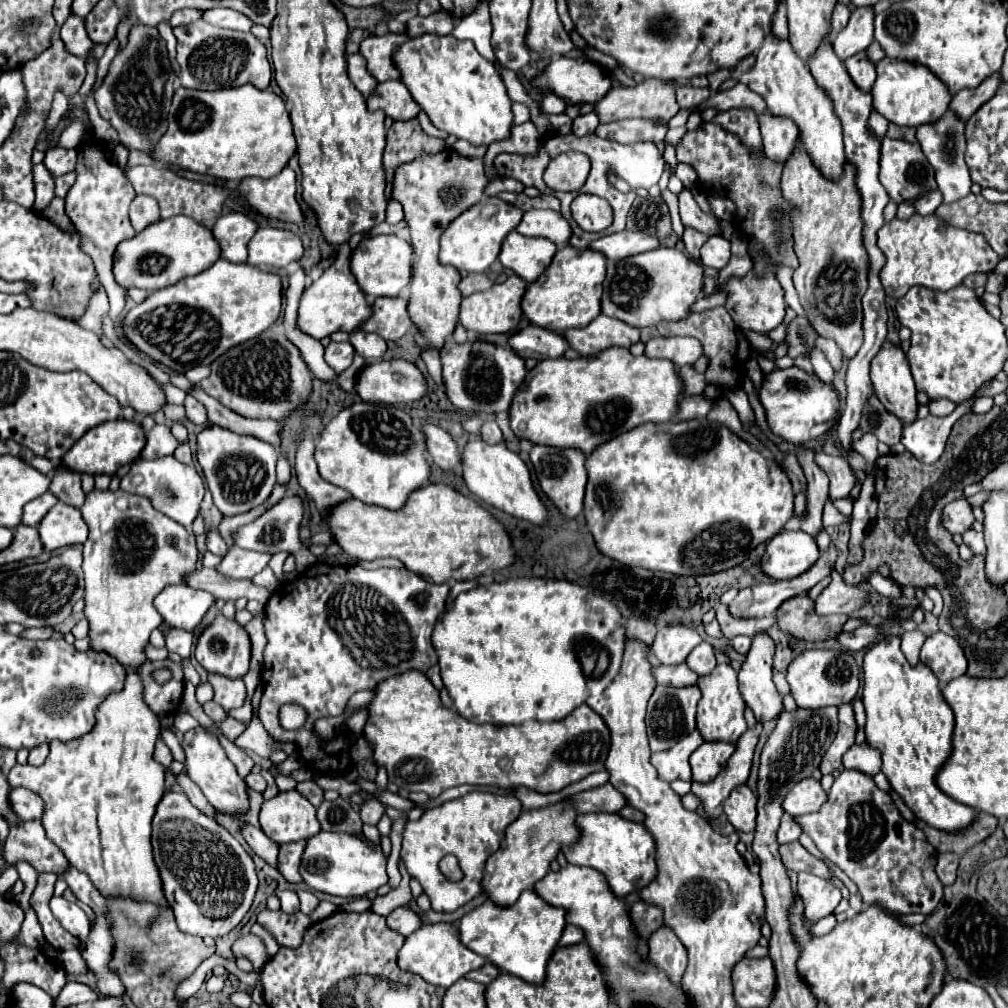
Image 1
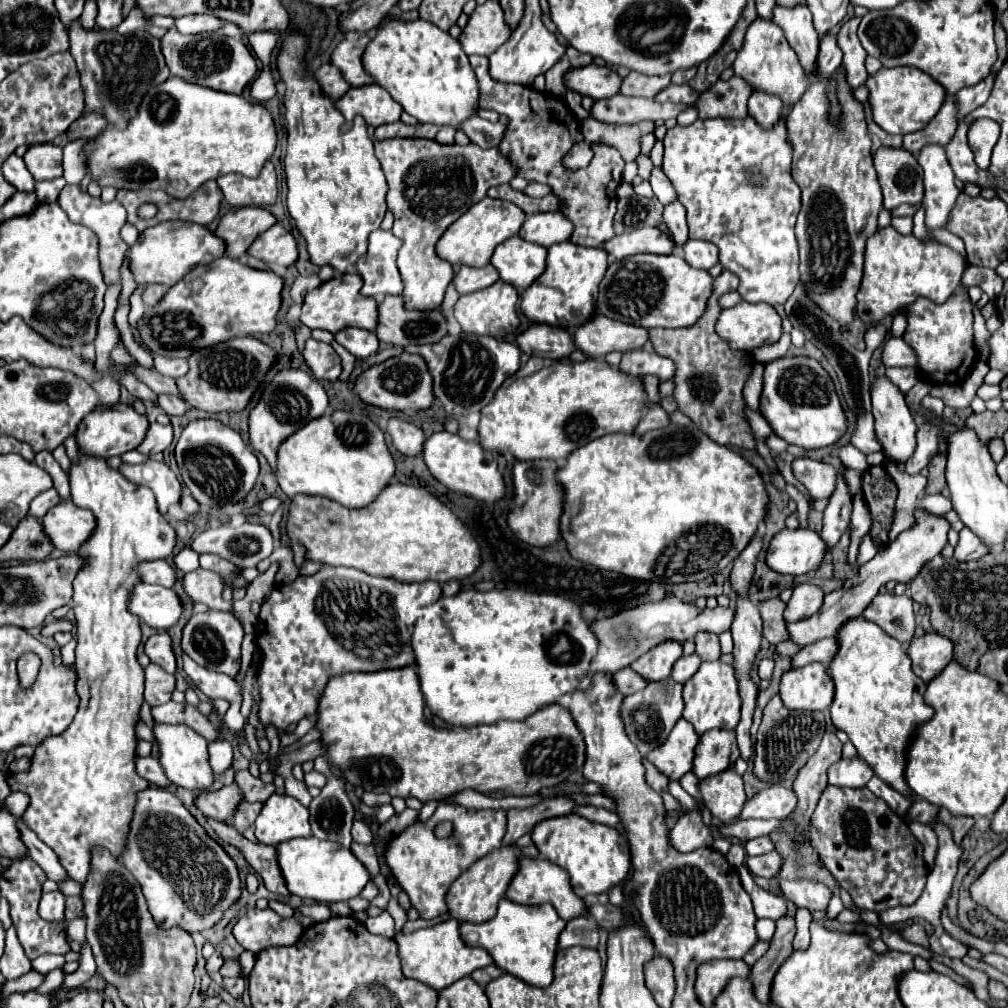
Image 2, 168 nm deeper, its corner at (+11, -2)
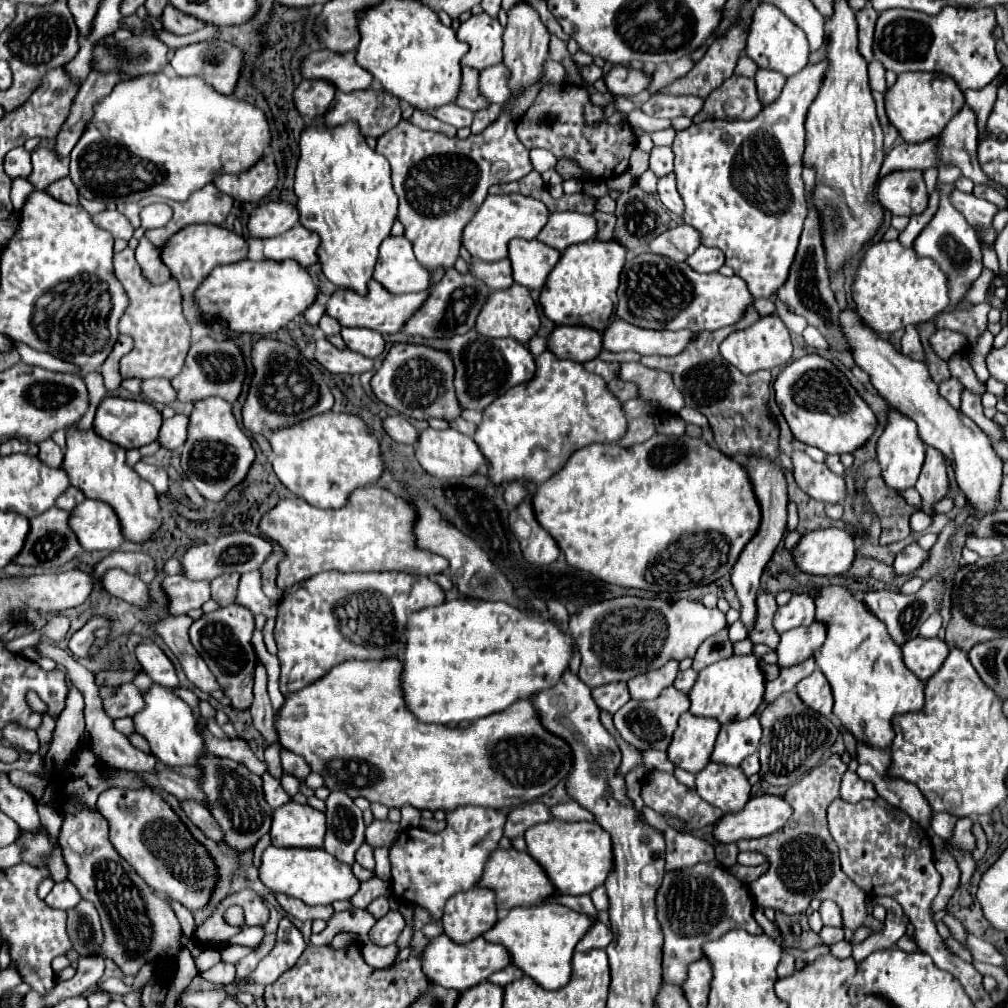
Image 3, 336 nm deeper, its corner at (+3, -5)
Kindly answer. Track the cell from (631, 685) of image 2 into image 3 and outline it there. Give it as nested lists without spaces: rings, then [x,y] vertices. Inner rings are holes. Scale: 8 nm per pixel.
[[[609,683],[603,687],[595,687],[593,697],[597,705],[609,713],[617,713],[631,699],[627,683]]]

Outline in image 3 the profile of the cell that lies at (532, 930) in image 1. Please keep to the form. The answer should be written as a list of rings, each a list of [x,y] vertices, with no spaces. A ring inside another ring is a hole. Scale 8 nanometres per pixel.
[[[543,903],[533,907],[515,907],[503,919],[495,923],[493,929],[483,933],[483,937],[491,943],[503,945],[513,965],[521,967],[521,971],[531,977],[543,989],[561,989],[571,979],[571,957],[577,941],[591,927],[593,919],[571,911],[559,903]]]

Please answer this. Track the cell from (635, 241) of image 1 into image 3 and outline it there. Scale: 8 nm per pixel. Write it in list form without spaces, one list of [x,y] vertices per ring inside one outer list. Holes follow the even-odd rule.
[[[677,225],[673,229],[667,229],[659,237],[649,241],[649,251],[675,259],[675,261],[687,261],[687,257],[699,247],[699,233],[689,225]]]

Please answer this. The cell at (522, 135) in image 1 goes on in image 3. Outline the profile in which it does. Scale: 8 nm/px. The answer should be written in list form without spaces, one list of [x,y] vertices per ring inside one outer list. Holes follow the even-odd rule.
[[[447,105],[447,107],[439,107],[439,111],[429,111],[431,115],[435,115],[437,119],[441,119],[443,123],[449,123],[453,127],[471,127],[473,123],[473,113],[469,109],[457,107],[457,105]]]

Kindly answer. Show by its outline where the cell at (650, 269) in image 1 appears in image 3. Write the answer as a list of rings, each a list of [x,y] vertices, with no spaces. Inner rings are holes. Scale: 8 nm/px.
[[[641,253],[625,263],[617,297],[619,303],[615,315],[631,325],[669,331],[691,329],[695,333],[733,325],[743,315],[745,307],[753,303],[747,285],[737,275],[725,277],[721,273],[695,273],[687,263],[677,263],[651,253]]]

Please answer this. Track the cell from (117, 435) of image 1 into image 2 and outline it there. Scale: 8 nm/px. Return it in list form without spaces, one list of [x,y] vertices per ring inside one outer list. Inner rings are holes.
[[[117,402],[115,408],[99,406],[99,408],[95,408],[95,412],[89,412],[81,420],[75,436],[77,436],[79,448],[81,448],[83,454],[111,458],[111,456],[121,456],[121,454],[125,454],[129,450],[135,450],[143,442],[147,428],[149,428],[147,416],[135,412],[133,406],[127,406],[127,404]]]

